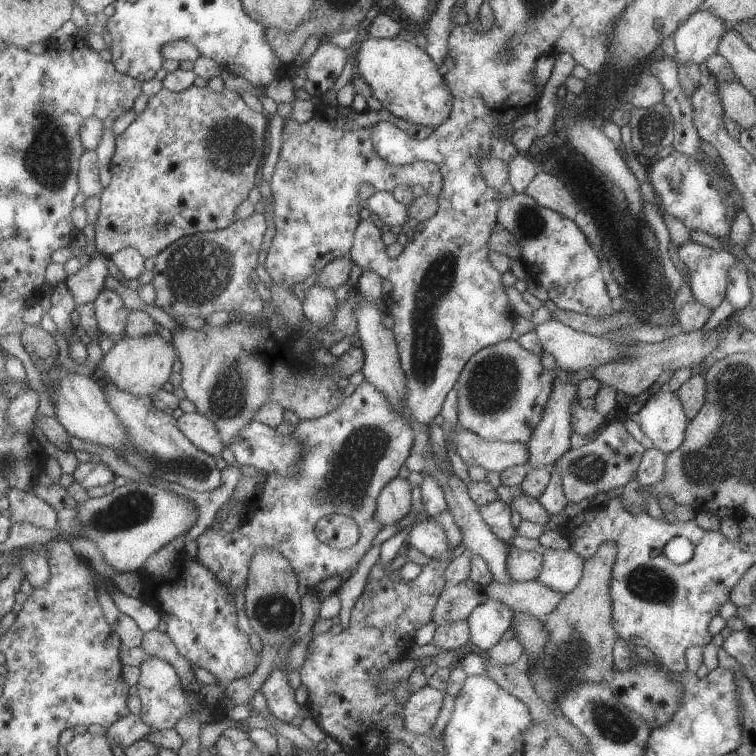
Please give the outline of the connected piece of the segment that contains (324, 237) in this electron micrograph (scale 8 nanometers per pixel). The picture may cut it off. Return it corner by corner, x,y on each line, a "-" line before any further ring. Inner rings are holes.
319,103
313,112
313,116
301,124
291,117
283,120
284,123
280,126
282,146
270,183
274,198
276,233
268,248
264,266
273,281
284,284
286,287
291,286
293,282
302,282
316,270
323,270
333,260
351,257
356,231
361,224
359,212
364,204
359,198
359,188
363,182
372,184
376,191
391,193
402,185
420,186
427,194
438,199
443,194
445,186
442,170
437,163
431,160
413,159
409,164
395,166
389,164
374,145
375,127
385,121
399,126
409,136
419,140
425,140
433,135
435,130
433,127
413,124
384,108
379,111
367,109
365,112
359,112
353,106
344,107
339,104
332,106

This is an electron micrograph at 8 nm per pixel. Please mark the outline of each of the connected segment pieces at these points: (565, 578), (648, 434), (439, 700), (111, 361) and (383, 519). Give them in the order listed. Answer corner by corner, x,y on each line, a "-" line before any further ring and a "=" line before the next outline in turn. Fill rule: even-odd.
571,548
545,549
541,556
541,570
535,580
549,590
557,590
564,595
571,592
582,574
584,560
581,560
581,556
577,556
=
662,389
651,395
636,416
639,429
657,450
668,453
683,442
689,421
675,393
=
425,685
413,694
406,704
406,725
414,733
427,734
431,731
446,699
445,690
=
155,333
144,337
126,335
111,348
100,363
105,379
115,383
122,391
153,398
173,376
173,366
178,358
178,349
166,333
=
397,476
383,489
375,512
375,518
383,528
403,520
411,512
411,489
411,482
401,476

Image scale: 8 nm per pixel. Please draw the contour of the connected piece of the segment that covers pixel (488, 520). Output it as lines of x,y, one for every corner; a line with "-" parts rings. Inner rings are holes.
495,498
489,504
477,506
477,510
479,510
479,516
483,518
485,524
493,531
493,534
499,540
510,544
512,538
515,538
517,531
511,524
511,510
509,509
509,505
505,504
499,498

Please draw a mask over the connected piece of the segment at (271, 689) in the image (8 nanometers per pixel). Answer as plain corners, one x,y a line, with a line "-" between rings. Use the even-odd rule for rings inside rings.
275,669
260,690
267,697
269,710
273,716
285,723
293,722
297,716
303,716
304,705
297,702
295,689
287,678
284,669

